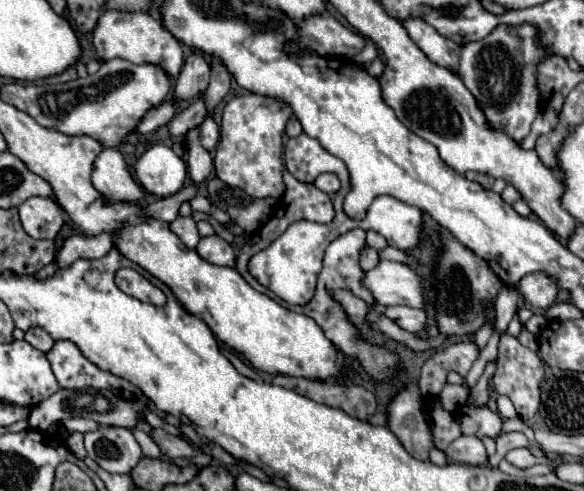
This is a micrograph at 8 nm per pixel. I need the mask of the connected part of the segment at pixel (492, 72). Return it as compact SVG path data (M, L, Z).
M499 25L495 33L489 33L485 39L463 45L457 75L481 103L487 121L495 129L503 129L515 141L521 141L523 137L529 135L531 123L539 113L535 67L545 57L549 55L545 53L545 49L537 47L537 29L533 25L521 25L521 27Z

